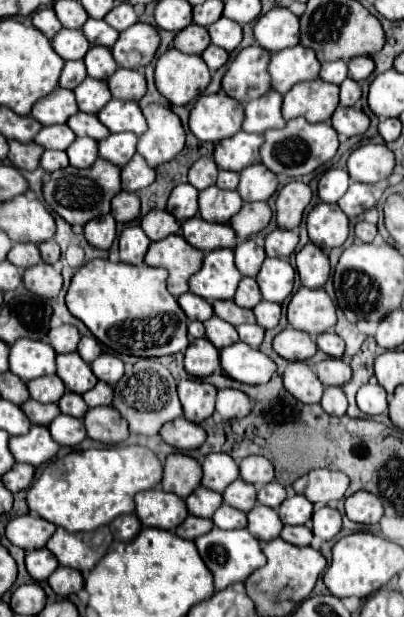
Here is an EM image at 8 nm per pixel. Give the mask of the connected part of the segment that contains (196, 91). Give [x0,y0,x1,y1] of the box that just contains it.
[155,49,211,105]

